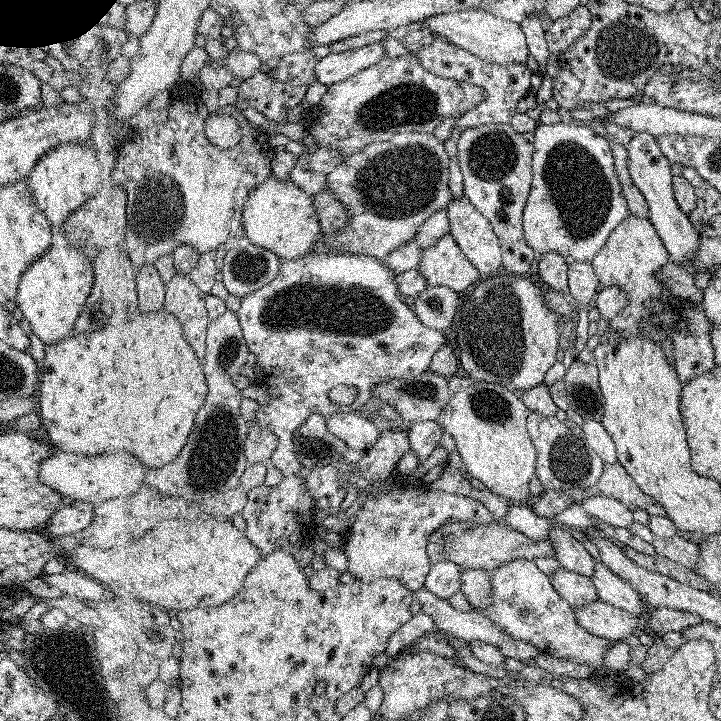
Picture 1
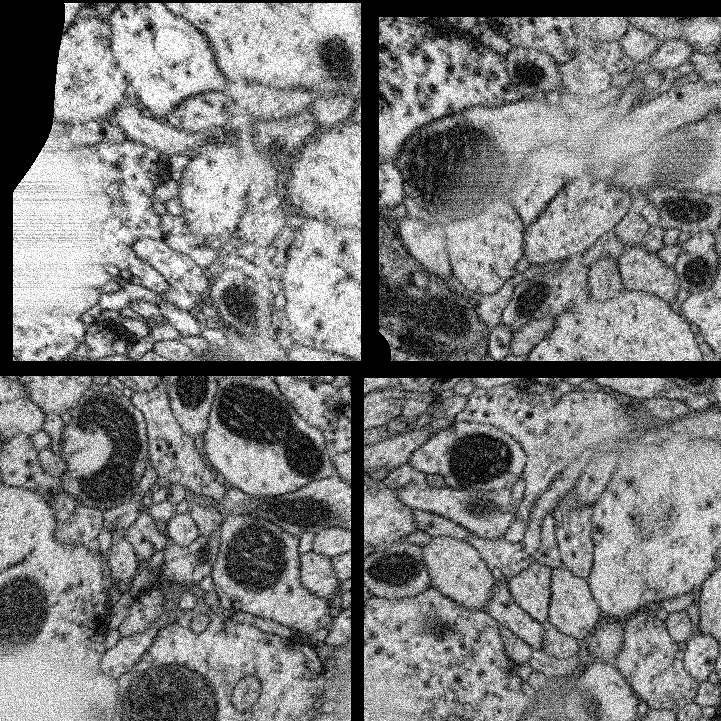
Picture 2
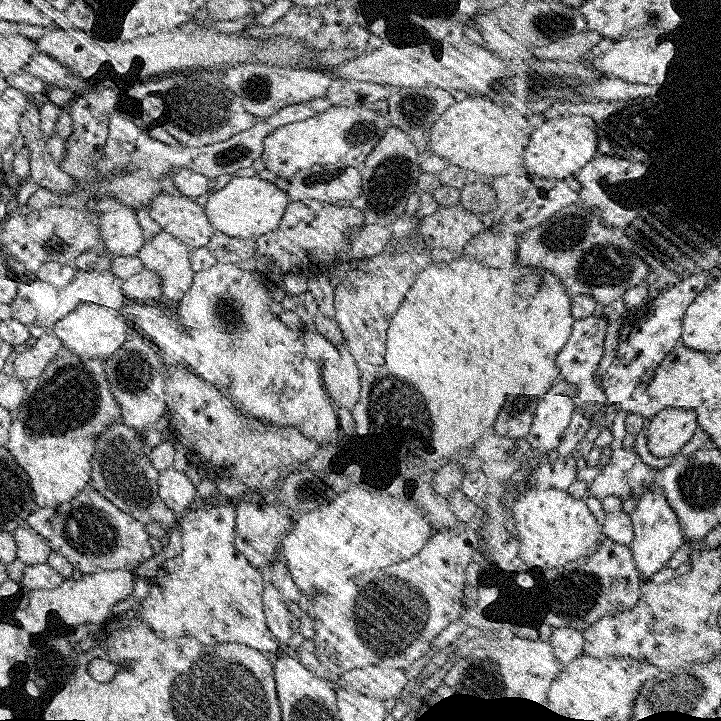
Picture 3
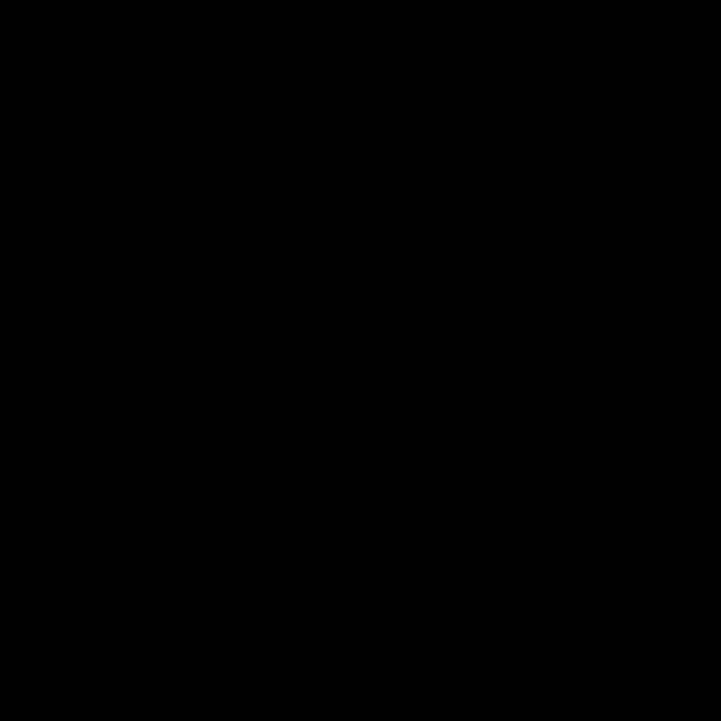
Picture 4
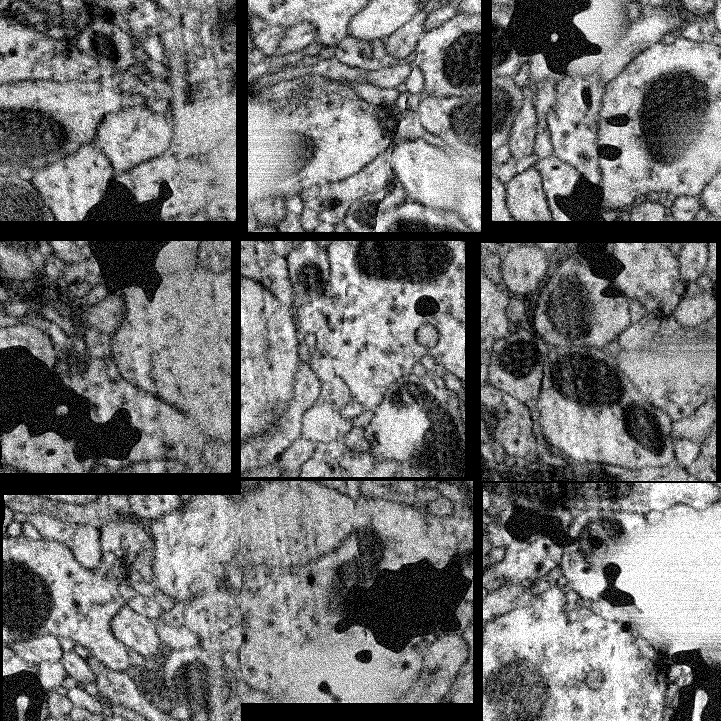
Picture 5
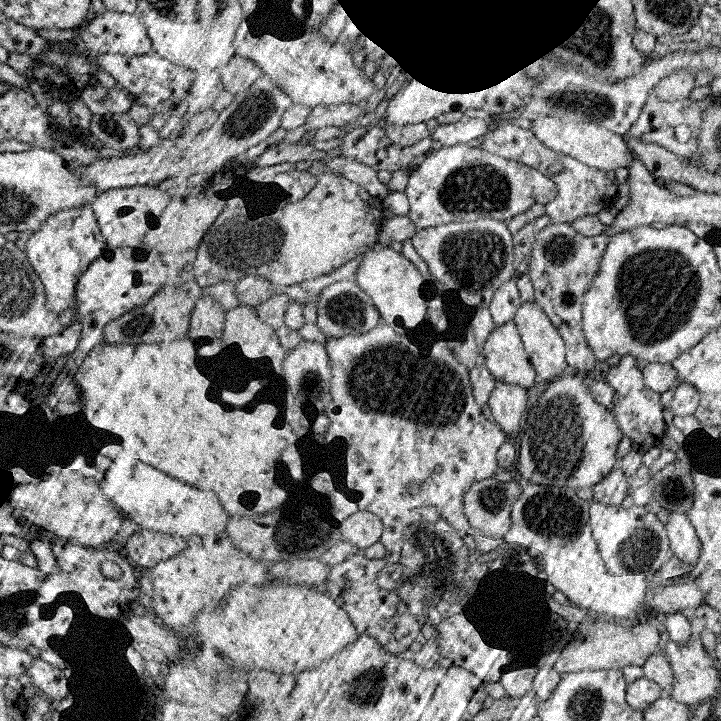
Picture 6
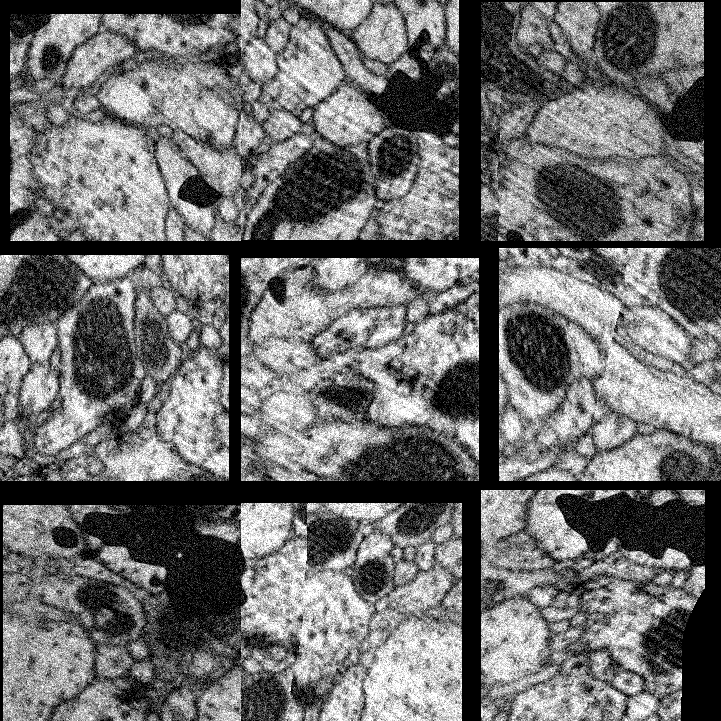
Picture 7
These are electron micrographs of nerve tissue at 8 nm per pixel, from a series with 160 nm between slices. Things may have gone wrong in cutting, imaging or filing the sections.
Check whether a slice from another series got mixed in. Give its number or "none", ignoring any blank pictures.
none

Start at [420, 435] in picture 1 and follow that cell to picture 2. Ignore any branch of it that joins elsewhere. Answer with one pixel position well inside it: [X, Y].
[419, 657]

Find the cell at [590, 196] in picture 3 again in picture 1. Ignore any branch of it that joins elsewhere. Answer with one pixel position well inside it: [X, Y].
[4, 232]

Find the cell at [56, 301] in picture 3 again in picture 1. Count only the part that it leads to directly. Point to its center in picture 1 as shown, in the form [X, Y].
[554, 271]

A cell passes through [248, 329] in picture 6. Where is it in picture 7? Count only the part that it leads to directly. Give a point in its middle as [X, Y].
[425, 589]

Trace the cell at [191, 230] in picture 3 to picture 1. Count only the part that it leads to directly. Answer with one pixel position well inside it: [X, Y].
[447, 266]

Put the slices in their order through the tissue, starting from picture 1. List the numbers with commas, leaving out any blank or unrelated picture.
1, 6, 5, 2, 7, 3

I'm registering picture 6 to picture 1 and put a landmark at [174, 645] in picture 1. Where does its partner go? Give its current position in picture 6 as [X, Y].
[250, 702]

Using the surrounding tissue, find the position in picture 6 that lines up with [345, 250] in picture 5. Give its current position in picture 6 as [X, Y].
[346, 348]

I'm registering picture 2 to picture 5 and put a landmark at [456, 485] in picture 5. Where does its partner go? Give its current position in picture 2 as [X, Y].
[129, 517]

